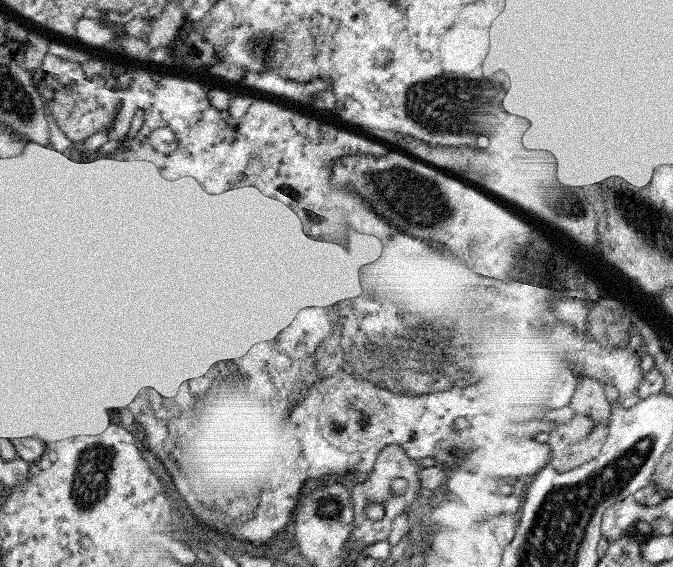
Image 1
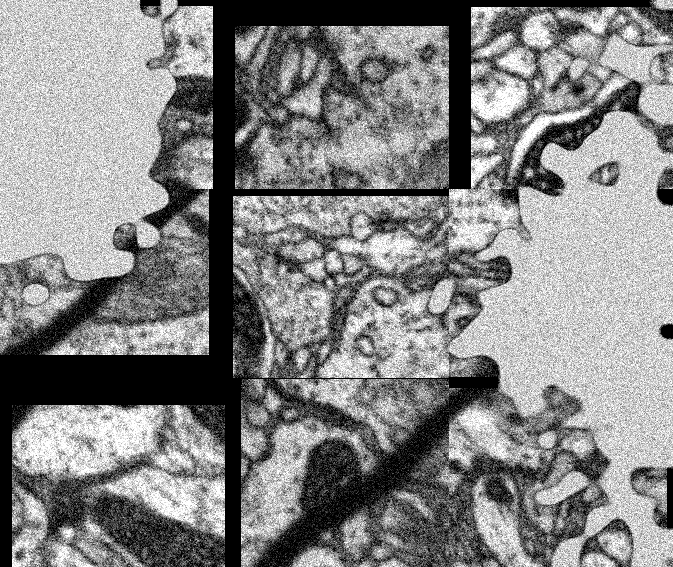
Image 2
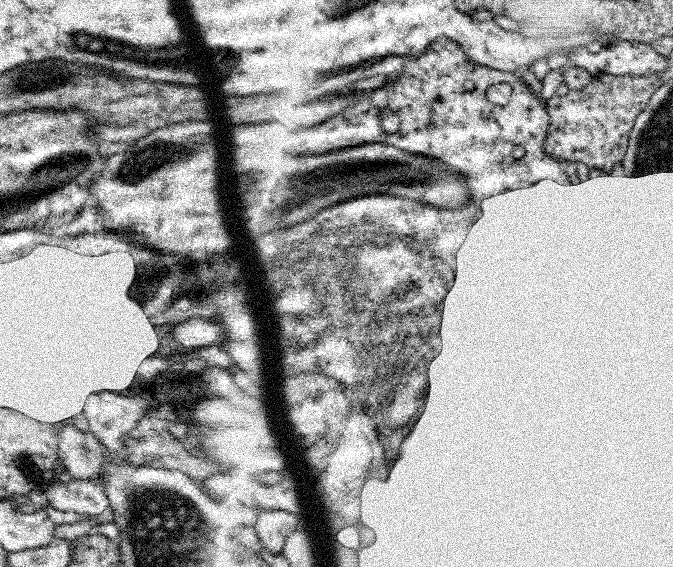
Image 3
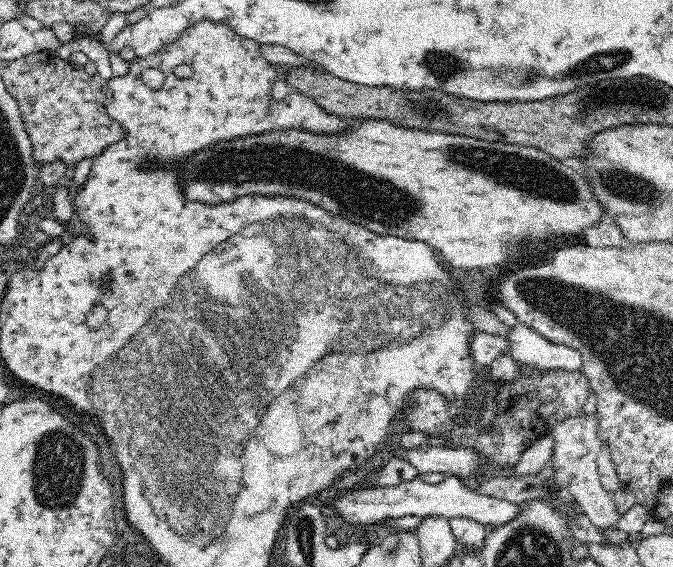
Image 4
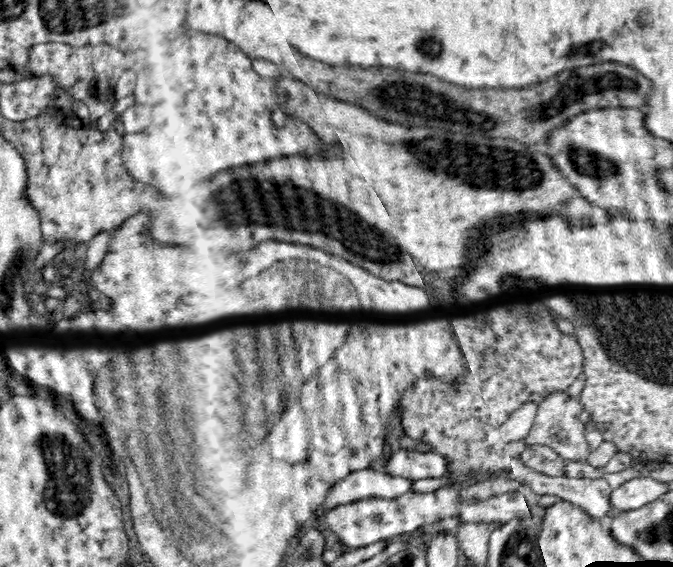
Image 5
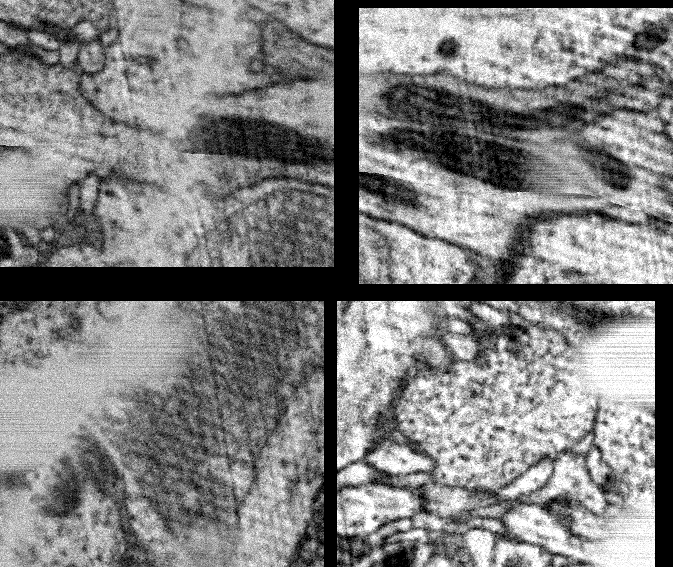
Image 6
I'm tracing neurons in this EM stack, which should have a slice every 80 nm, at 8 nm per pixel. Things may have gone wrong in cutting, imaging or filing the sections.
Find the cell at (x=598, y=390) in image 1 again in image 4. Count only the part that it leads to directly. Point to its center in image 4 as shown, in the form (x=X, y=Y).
(x=576, y=441)

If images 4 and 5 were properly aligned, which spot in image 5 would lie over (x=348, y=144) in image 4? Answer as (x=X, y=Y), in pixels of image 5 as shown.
(x=354, y=185)

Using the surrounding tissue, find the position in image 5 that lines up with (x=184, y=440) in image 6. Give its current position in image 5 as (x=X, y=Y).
(x=190, y=450)

